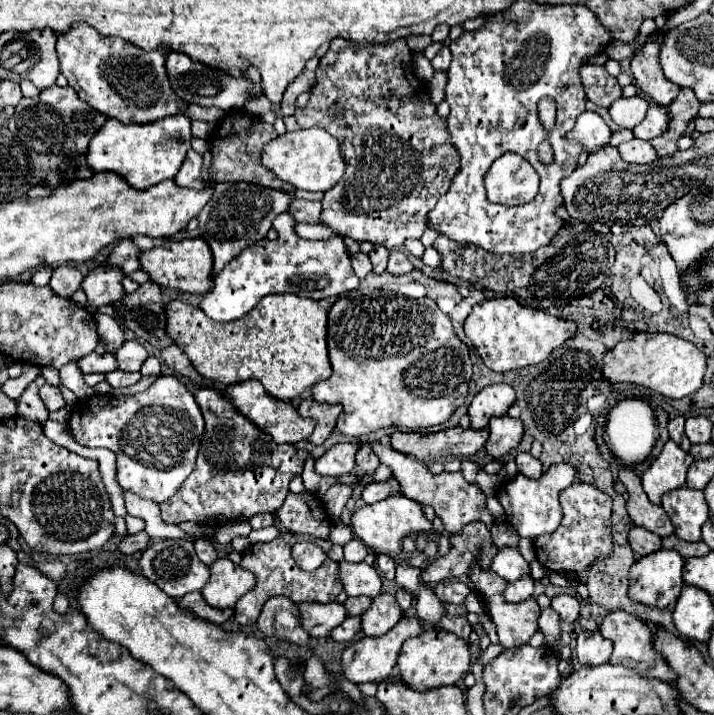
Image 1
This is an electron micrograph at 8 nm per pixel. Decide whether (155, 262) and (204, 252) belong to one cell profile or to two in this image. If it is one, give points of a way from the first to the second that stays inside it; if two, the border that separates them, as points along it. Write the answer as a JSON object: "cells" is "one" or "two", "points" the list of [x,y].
{"cells":"one","points":[[159,254],[168,256]]}

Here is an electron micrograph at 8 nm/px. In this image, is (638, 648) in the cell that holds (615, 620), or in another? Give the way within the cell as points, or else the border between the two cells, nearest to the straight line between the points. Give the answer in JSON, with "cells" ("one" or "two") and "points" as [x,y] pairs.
{"cells":"one","points":[[630,635]]}

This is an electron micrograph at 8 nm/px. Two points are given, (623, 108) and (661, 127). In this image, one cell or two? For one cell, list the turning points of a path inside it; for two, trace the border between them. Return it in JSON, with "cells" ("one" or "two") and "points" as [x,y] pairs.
{"cells":"two","points":[[632,130],[634,129],[634,127],[638,126],[638,123],[641,123],[644,120],[644,117],[648,112],[649,106],[651,105],[651,102]]}

